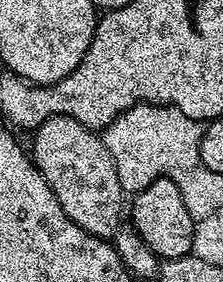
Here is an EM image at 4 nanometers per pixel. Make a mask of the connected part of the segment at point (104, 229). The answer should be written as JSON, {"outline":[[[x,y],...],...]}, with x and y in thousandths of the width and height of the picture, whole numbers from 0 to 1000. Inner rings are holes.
{"outline":[[[233,411],[148,465],[152,532],[143,571],[215,638],[233,681],[269,709],[269,738],[377,823],[435,844],[507,848],[552,798],[538,624],[520,624],[520,582],[484,539],[471,500],[426,465],[399,461],[359,426],[305,411]]]}

